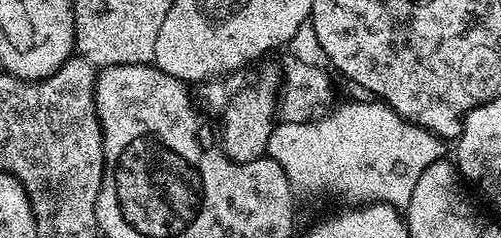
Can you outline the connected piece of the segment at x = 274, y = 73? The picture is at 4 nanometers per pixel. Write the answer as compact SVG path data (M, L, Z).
M274 65L264 66L247 89L231 92L229 101L221 110L222 129L220 125L220 144L229 161L246 163L265 154L266 143L276 124L279 92L280 69Z

